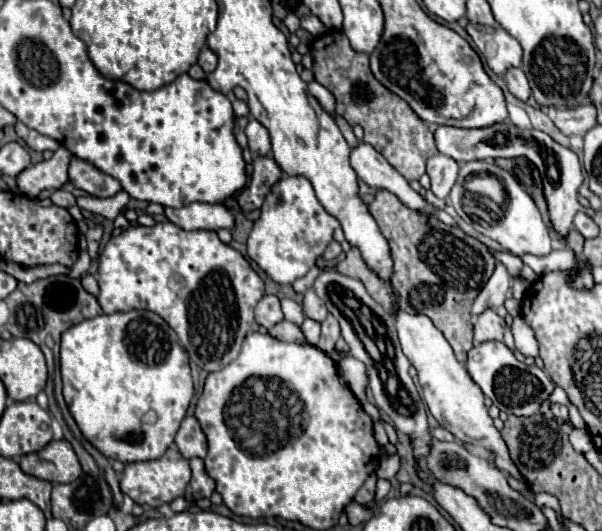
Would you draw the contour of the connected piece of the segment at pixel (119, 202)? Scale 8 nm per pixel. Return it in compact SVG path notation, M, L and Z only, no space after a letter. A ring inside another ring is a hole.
M125 190L117 192L117 196L111 196L111 198L95 198L95 196L77 198L79 208L101 214L101 216L109 218L109 220L113 220L121 210L125 210L127 202L129 202L129 194Z

